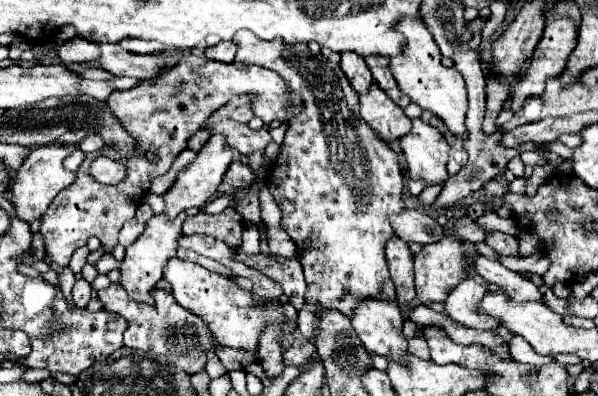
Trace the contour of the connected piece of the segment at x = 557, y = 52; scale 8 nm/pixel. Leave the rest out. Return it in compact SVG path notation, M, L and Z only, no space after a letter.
M555 18L555 20L551 20L551 22L547 24L547 28L545 28L545 32L543 32L543 38L541 38L541 42L537 44L535 54L533 54L533 58L529 60L529 64L527 64L527 68L525 68L525 72L523 72L523 76L521 76L521 80L515 82L513 88L511 88L511 112L521 110L525 98L543 94L543 90L545 90L545 80L547 80L547 78L557 78L557 76L565 70L567 58L569 58L569 54L571 54L573 48L575 48L575 42L577 42L577 28L575 28L573 20L569 20L569 18Z

